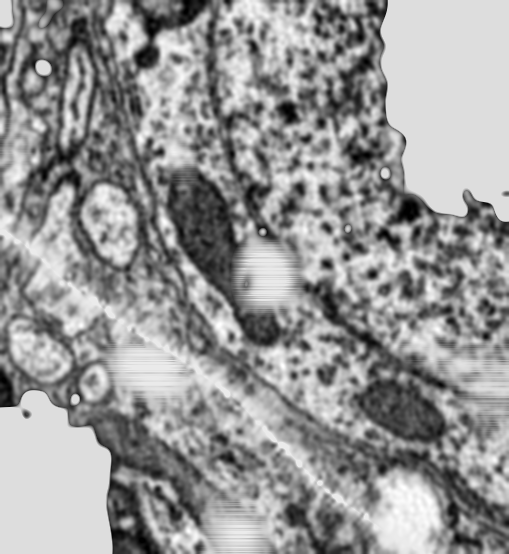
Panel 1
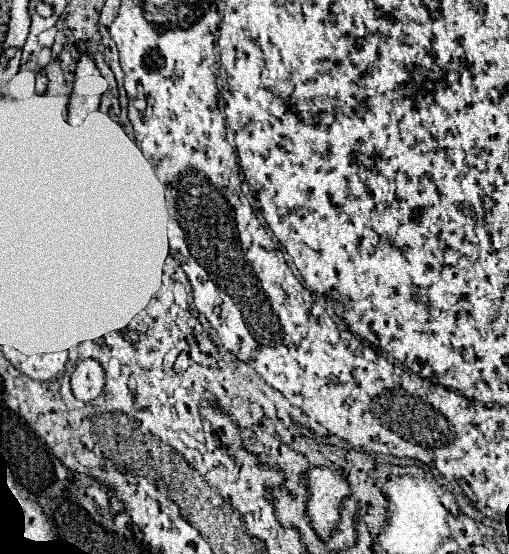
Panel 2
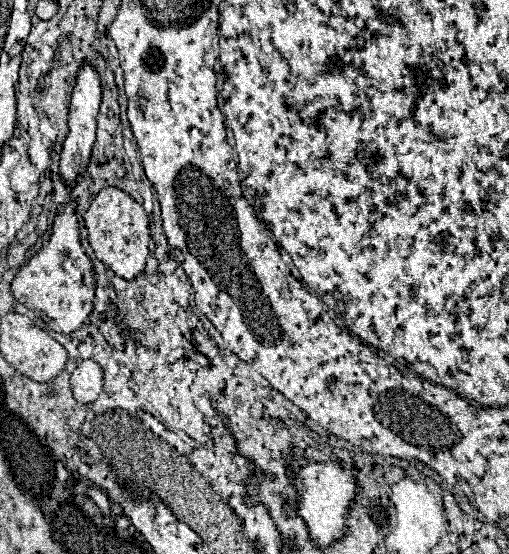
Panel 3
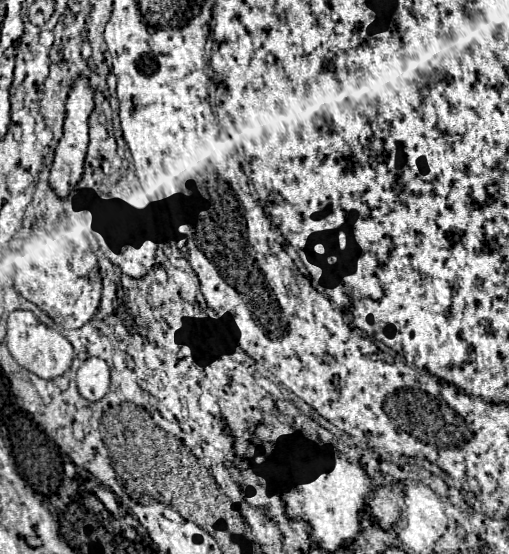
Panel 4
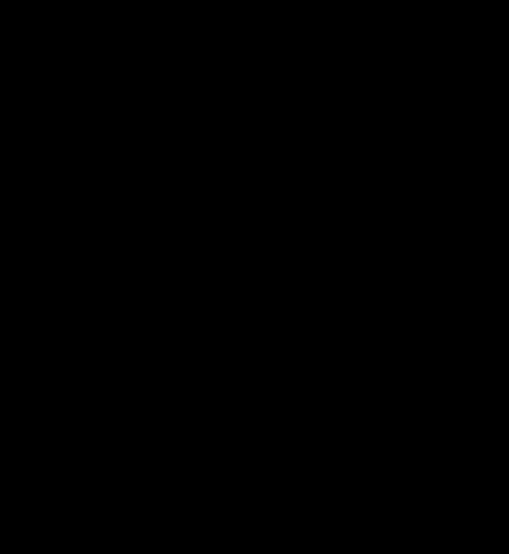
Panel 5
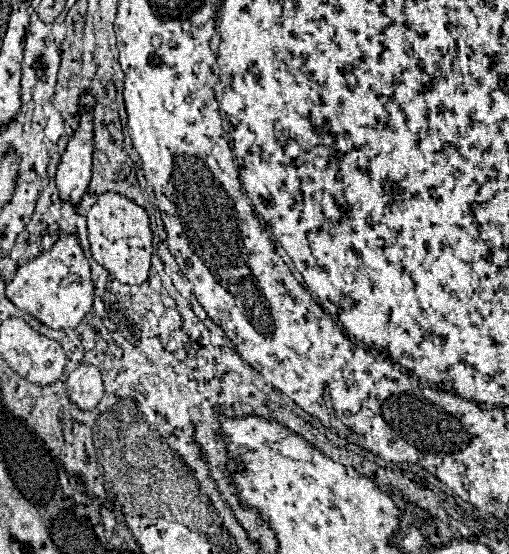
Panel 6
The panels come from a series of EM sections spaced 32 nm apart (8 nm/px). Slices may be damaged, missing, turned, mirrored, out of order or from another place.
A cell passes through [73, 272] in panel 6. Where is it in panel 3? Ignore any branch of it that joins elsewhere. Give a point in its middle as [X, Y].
[59, 283]

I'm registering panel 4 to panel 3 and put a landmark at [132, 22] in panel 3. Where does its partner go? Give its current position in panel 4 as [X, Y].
[125, 26]

